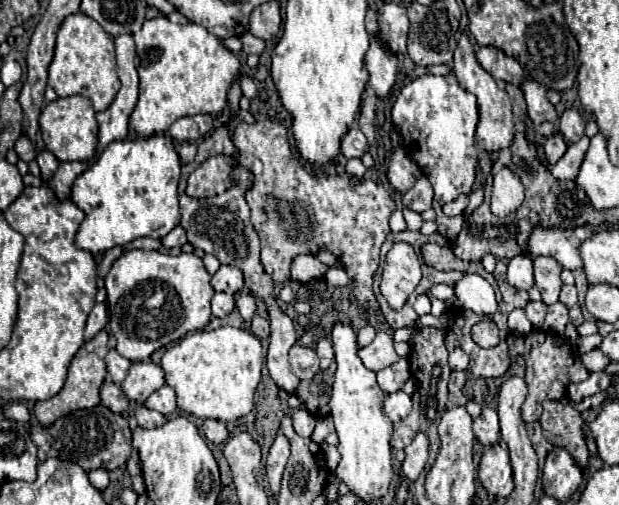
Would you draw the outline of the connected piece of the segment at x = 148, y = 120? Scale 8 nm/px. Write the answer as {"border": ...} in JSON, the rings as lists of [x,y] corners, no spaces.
{"border":[[[167,16],[147,20],[135,34],[139,102],[129,118],[129,128],[139,136],[169,130],[183,116],[217,114],[227,106],[227,92],[239,76],[239,58],[199,24],[173,24]]]}

